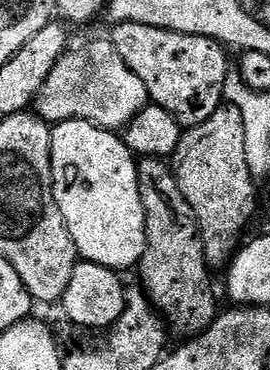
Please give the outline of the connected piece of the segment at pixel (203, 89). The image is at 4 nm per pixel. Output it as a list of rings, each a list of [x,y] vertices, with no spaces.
[[[120,22],[113,27],[114,30],[108,34],[108,41],[120,52],[120,60],[140,76],[144,88],[148,88],[148,96],[153,105],[172,112],[172,116],[182,127],[199,126],[216,112],[216,108],[223,105],[226,93],[226,75],[231,73],[232,66],[226,59],[227,47],[215,40],[195,34],[181,34],[164,28],[156,28],[148,24],[132,24],[131,22]]]

